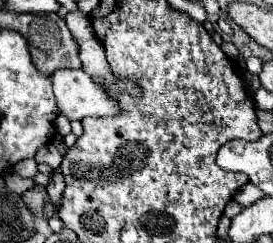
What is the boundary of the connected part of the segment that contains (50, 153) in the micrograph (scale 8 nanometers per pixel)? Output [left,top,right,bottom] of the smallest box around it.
[34,143,63,170]

